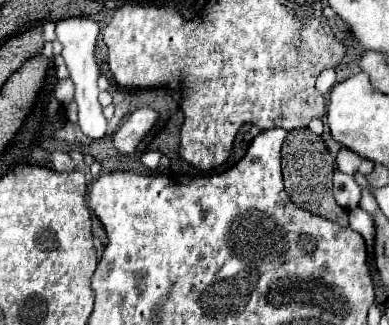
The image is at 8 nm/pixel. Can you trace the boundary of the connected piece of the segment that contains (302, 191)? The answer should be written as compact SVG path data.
M299 128L293 132L291 140L285 140L281 150L281 166L283 166L283 180L285 192L289 194L291 202L303 210L309 210L315 216L327 218L341 226L347 226L347 210L341 208L333 198L333 172L335 162L323 142L321 136L313 134L309 128Z

